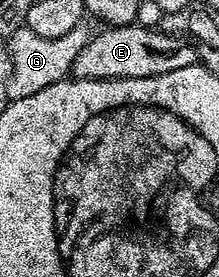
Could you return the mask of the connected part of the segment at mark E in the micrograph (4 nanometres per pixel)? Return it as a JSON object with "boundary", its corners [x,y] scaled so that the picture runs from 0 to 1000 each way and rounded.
{"boundary":[[[639,79],[493,94],[425,126],[374,173],[374,195],[329,231],[324,271],[356,289],[553,289],[685,282],[831,253],[831,238],[900,227],[895,170],[836,130],[740,116],[726,97],[653,101]]]}

